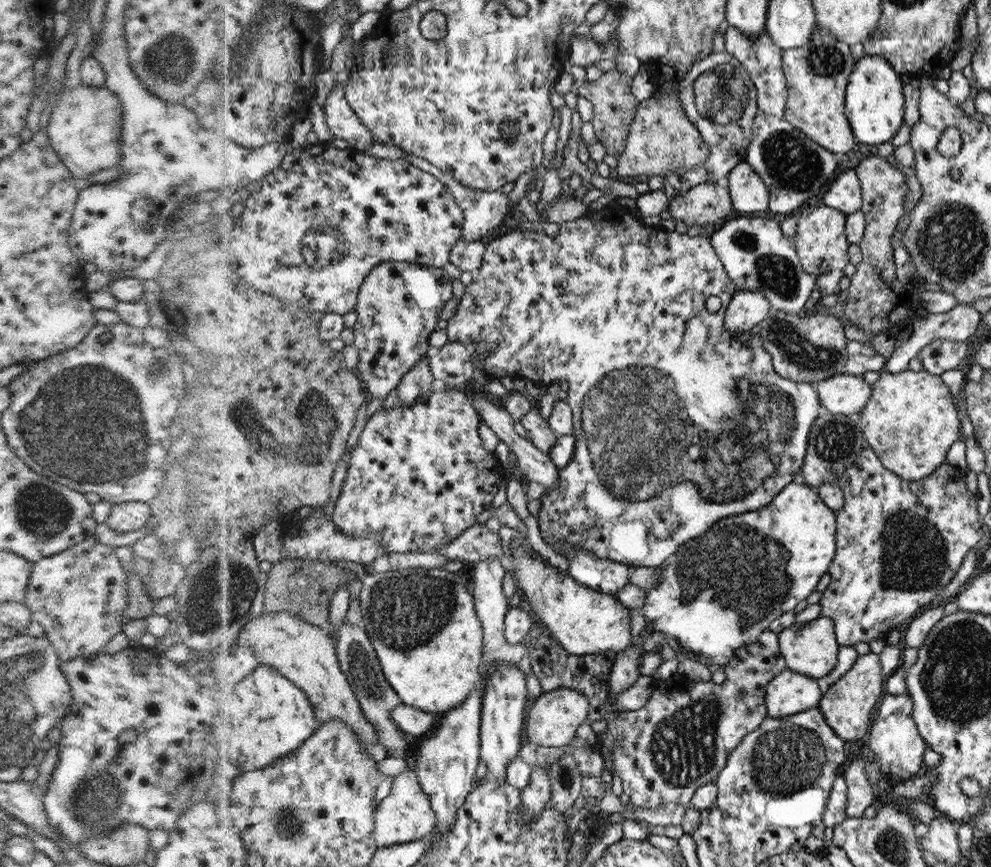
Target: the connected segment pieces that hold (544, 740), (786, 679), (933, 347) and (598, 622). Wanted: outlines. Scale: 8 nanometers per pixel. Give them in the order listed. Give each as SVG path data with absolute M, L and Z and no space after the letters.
M557 689L543 693L530 703L528 718L526 718L526 734L530 744L536 746L558 748L566 747L576 736L576 730L588 718L588 700L582 693L570 689Z
M783 670L768 690L767 717L786 717L819 707L823 690L819 681L806 673Z
M934 340L924 346L917 354L924 371L941 375L947 370L954 370L964 362L968 352L967 342L950 340Z
M501 525L498 535L503 542L504 566L516 575L515 586L522 588L536 616L544 622L564 650L570 654L590 655L610 651L617 653L628 650L631 646L630 610L616 596L607 595L588 588L576 581L574 577L561 575L556 567L538 555L535 559L528 551L518 547L512 555L510 540L522 543L522 533L517 528Z

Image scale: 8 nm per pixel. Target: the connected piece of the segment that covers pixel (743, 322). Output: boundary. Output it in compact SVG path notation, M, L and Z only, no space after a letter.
M741 290L728 307L728 328L749 335L752 327L766 318L770 304L761 292Z

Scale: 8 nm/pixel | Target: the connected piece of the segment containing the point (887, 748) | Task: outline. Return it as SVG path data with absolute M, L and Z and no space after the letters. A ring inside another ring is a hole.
M909 695L884 696L883 704L877 710L875 723L872 724L868 746L876 754L883 777L891 784L905 782L916 774L924 764L924 752L928 745L920 736L912 719L913 702Z

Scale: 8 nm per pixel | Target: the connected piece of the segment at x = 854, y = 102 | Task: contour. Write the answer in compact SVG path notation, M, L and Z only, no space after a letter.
M864 55L860 59L860 64L856 65L856 72L852 73L852 84L848 87L848 116L852 116L852 128L856 128L856 138L862 144L884 144L892 140L892 136L898 132L898 128L904 124L905 117L905 98L902 96L902 88L905 84L900 82L893 65L884 60L881 56Z

